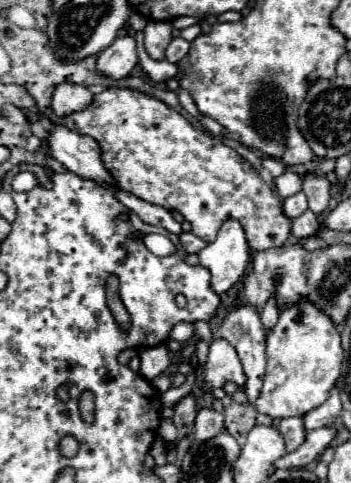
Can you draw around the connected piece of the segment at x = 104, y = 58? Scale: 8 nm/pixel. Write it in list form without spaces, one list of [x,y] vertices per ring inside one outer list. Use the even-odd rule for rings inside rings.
[[[119,36],[115,42],[105,48],[97,56],[97,74],[119,80],[129,76],[129,72],[137,66],[137,50],[135,50],[135,40],[131,36]]]

